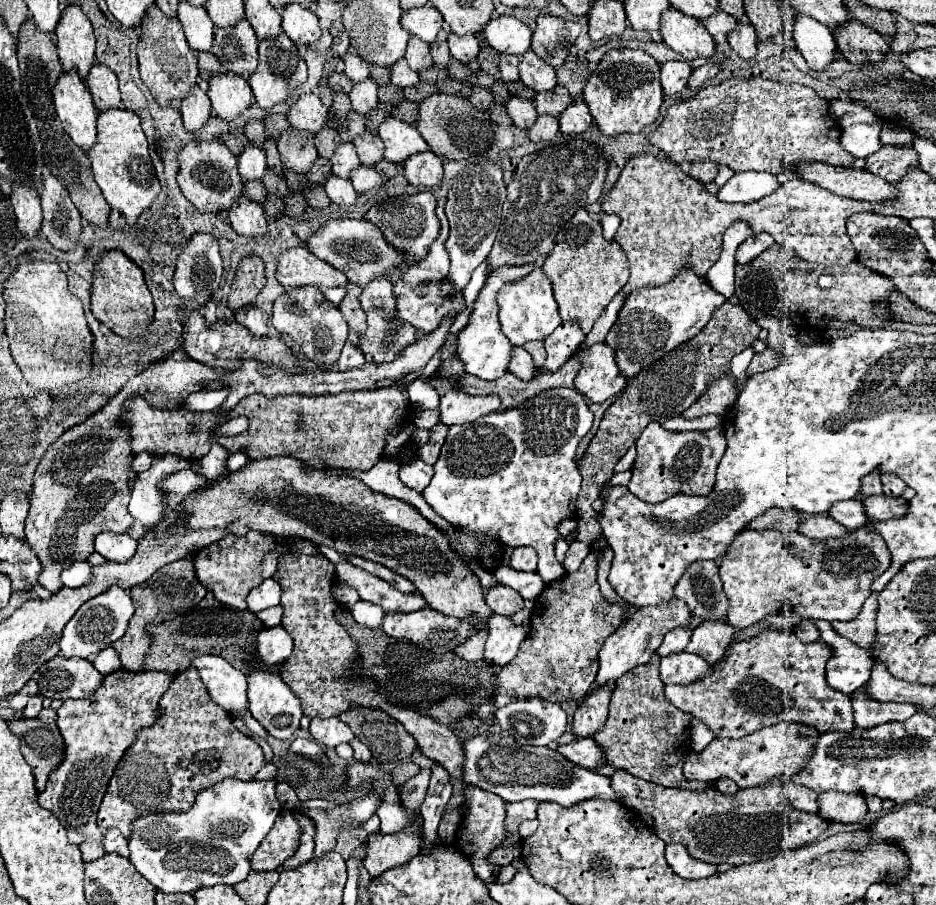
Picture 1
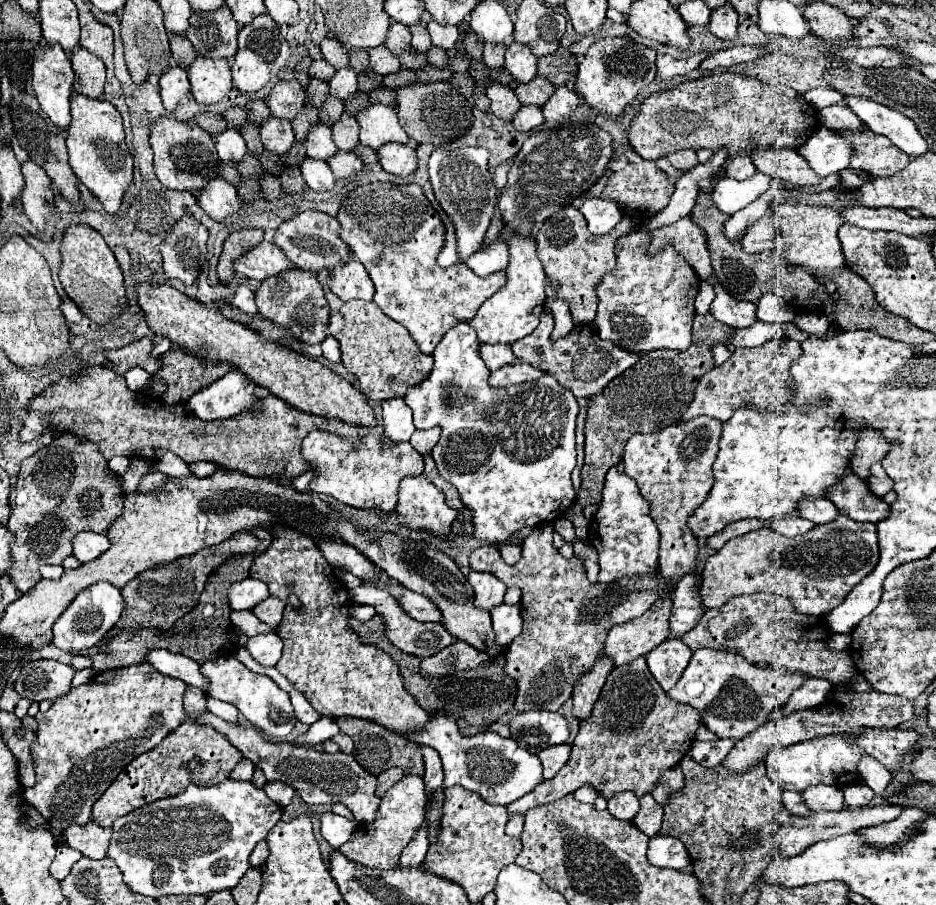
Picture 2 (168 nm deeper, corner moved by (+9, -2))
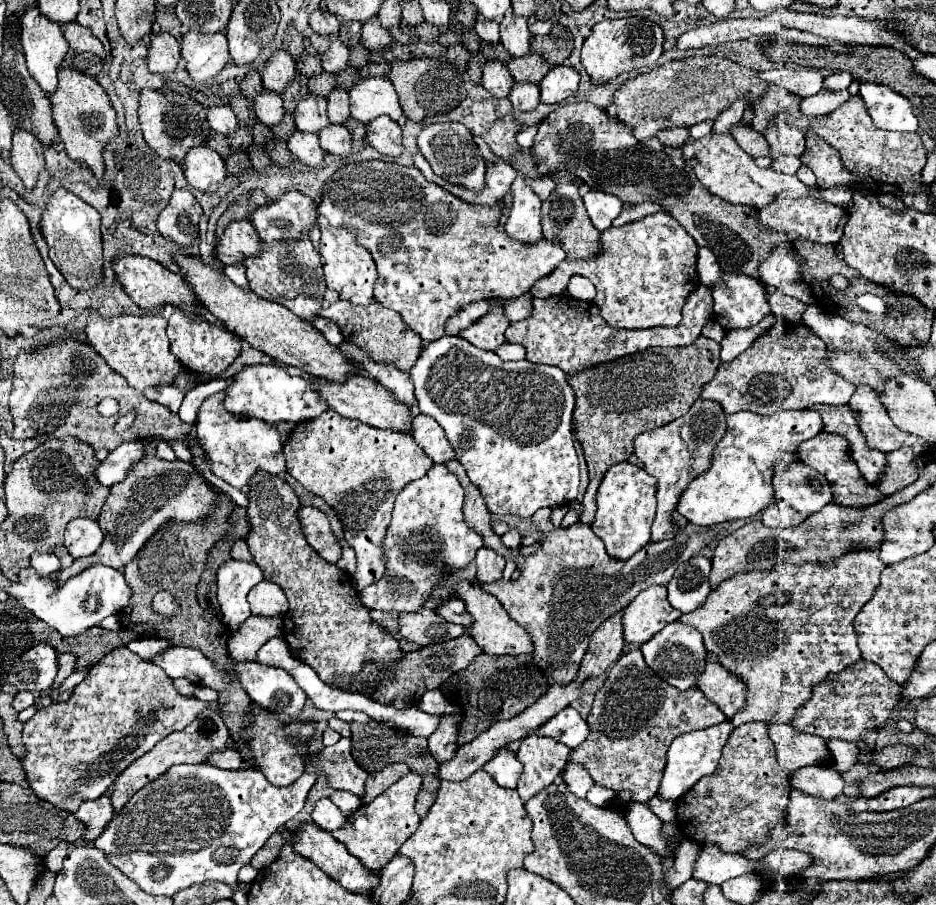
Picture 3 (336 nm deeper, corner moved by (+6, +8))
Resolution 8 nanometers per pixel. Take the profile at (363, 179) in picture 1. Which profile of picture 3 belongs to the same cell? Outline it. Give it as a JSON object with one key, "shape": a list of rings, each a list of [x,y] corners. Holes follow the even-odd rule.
{"shape":[[[341,124],[325,126],[319,132],[319,142],[321,142],[321,148],[331,154],[343,156],[343,154],[349,154],[349,150],[351,150],[351,134]]]}

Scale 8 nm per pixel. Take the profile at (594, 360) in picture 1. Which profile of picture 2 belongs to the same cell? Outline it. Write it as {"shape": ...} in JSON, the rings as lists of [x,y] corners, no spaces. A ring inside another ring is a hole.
{"shape":[[[546,308],[542,312],[542,322],[540,326],[528,334],[526,338],[518,340],[512,344],[512,350],[516,354],[516,358],[532,364],[534,368],[548,372],[552,376],[556,376],[556,380],[572,390],[572,394],[580,400],[580,398],[592,398],[594,394],[602,394],[604,388],[616,378],[620,376],[624,370],[632,368],[638,362],[638,354],[630,354],[626,350],[620,350],[618,346],[614,346],[612,342],[600,340],[596,330],[590,326],[576,326],[568,336],[564,336],[562,340],[548,340],[550,332],[554,328],[554,318],[552,312]]]}

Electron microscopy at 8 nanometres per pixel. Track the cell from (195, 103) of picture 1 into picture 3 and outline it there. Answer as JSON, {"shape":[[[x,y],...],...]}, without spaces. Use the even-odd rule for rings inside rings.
{"shape":[[[151,32],[147,44],[147,60],[149,60],[149,70],[165,74],[175,70],[181,60],[179,42],[169,32]]]}

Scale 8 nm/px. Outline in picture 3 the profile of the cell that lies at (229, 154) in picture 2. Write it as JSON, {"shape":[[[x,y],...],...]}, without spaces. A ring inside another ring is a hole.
{"shape":[[[211,106],[207,108],[207,122],[215,132],[229,134],[239,128],[237,118],[229,106]]]}

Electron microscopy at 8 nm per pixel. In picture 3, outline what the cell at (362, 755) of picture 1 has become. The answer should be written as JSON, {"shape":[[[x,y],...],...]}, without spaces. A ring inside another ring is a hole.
{"shape":[[[335,714],[327,720],[327,724],[329,724],[329,728],[331,730],[335,730],[335,732],[339,732],[341,736],[351,736],[351,730],[349,730],[349,724],[347,722],[343,722],[343,720],[339,720]]]}

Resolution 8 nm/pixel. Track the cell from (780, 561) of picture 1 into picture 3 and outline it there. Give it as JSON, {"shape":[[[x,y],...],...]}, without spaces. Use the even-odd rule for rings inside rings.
{"shape":[[[907,486],[905,490],[891,496],[889,500],[883,500],[881,504],[873,504],[873,506],[859,508],[859,510],[845,508],[845,506],[831,502],[825,508],[821,508],[819,512],[807,516],[799,526],[785,528],[785,530],[765,528],[759,520],[751,520],[745,526],[741,526],[739,530],[735,530],[733,534],[725,536],[719,542],[719,546],[715,548],[713,568],[711,568],[711,576],[709,576],[711,586],[719,586],[723,580],[735,576],[737,572],[745,572],[745,570],[753,570],[753,568],[773,568],[773,564],[777,564],[781,560],[801,564],[805,560],[837,558],[855,546],[873,548],[877,544],[881,544],[881,540],[883,540],[881,520],[883,520],[885,512],[911,500],[913,496],[915,496],[915,490],[911,486]]]}

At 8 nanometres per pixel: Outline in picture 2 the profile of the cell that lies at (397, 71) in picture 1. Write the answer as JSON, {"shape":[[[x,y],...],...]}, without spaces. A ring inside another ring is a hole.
{"shape":[[[378,46],[378,50],[370,50],[368,54],[370,54],[370,66],[376,74],[388,76],[388,74],[396,74],[400,70],[398,58],[394,58],[390,54],[390,50],[386,50],[386,46]]]}

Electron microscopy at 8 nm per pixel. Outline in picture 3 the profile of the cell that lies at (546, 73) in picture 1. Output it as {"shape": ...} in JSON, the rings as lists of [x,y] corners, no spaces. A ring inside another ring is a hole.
{"shape":[[[509,12],[501,20],[501,44],[509,50],[511,56],[525,56],[529,52],[531,34],[527,30],[525,18]]]}

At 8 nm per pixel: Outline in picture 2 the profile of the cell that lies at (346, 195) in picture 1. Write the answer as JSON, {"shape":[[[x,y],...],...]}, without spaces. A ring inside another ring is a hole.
{"shape":[[[306,158],[300,166],[300,172],[306,180],[306,184],[314,190],[314,192],[328,192],[332,190],[336,178],[330,170],[330,166],[326,162],[314,162],[312,158]]]}

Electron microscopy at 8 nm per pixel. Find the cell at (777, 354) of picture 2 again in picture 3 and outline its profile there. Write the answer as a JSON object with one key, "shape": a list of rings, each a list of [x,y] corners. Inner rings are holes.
{"shape":[[[779,320],[779,324],[759,336],[755,344],[731,364],[721,364],[715,378],[703,388],[701,398],[719,402],[725,414],[749,410],[763,416],[779,410],[803,410],[811,404],[847,404],[855,386],[827,366],[825,348],[825,342],[819,336],[813,336],[813,332],[803,324]],[[757,378],[759,390],[751,392],[749,384]]]}

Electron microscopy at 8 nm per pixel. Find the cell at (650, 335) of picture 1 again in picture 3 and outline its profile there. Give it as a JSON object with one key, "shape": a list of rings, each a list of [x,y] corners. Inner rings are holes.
{"shape":[[[655,212],[637,222],[603,230],[599,244],[601,252],[597,256],[587,260],[563,260],[549,278],[545,276],[533,284],[531,294],[535,298],[563,294],[571,276],[579,274],[589,278],[597,288],[595,304],[609,326],[629,330],[677,326],[681,322],[685,296],[699,286],[695,270],[699,246],[685,228],[681,228],[669,212]]]}

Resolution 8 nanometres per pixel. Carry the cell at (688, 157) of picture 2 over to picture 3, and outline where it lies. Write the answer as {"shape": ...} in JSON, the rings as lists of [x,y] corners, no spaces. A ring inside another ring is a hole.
{"shape":[[[685,126],[683,128],[669,128],[669,130],[657,132],[657,138],[661,140],[663,146],[681,148],[681,144],[685,144],[689,140],[689,130]]]}

